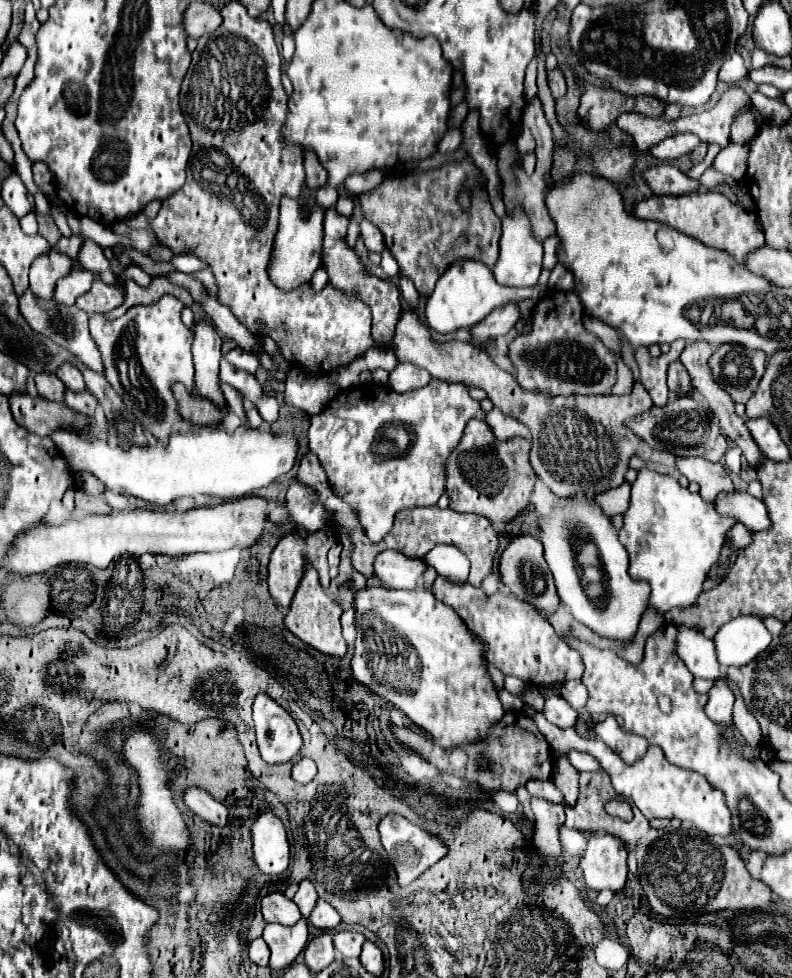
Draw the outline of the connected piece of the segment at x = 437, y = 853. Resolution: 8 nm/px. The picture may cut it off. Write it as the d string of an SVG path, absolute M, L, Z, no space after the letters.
M398 813L384 815L380 819L378 831L380 831L382 847L388 853L388 859L392 861L392 867L396 871L396 881L400 887L410 885L418 875L422 875L428 867L432 867L436 861L440 861L448 853L448 847L440 837L430 835L428 831L420 829L418 825L414 825L412 821L408 821L406 817L402 817Z

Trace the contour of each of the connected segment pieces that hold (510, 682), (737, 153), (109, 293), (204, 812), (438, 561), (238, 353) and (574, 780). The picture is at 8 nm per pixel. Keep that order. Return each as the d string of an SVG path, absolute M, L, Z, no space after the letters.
M506 675L506 677L504 677L504 689L516 695L516 693L520 693L520 691L526 689L526 683L520 681L518 677L510 677L510 675Z
M730 143L724 147L712 164L720 173L730 175L734 179L744 179L744 169L748 169L748 145Z
M96 279L92 283L92 289L88 293L84 293L82 297L76 299L76 307L84 309L88 315L92 315L94 311L96 313L108 313L108 311L116 309L122 303L124 303L122 291L102 283L100 279Z
M188 787L184 791L184 805L194 811L198 817L206 819L212 825L226 825L228 823L228 809L216 801L212 795L208 795L204 789Z
M438 544L425 555L424 560L432 566L437 574L455 581L464 583L468 578L468 559L464 553L452 545Z
M236 347L236 349L228 351L228 353L224 355L224 359L226 359L228 363L232 363L234 367L238 367L238 369L244 369L244 371L248 371L248 373L256 373L256 369L260 367L258 359L256 359L254 355L250 355L250 353L242 351L240 347Z
M562 757L552 771L552 779L554 785L564 793L564 803L566 805L574 805L576 797L578 797L578 777L580 773L570 765L570 761L566 757Z

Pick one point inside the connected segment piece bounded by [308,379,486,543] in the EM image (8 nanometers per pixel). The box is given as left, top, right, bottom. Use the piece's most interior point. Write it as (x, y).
(382, 454)

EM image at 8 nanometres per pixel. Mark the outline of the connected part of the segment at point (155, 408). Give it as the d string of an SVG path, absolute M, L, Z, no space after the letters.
M164 295L154 305L130 307L118 319L106 319L104 315L90 317L90 333L102 355L106 381L124 399L142 427L160 441L166 441L170 433L186 425L178 415L178 403L170 385L178 381L184 383L186 389L194 389L194 365L190 353L194 333L180 319L182 307L180 299Z

